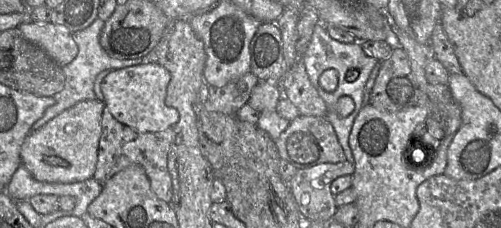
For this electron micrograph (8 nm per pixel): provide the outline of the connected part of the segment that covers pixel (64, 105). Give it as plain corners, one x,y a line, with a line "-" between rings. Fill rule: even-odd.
97,17
86,29
71,33
78,45
78,54
72,62
62,67
66,78
64,89
53,96
56,101
55,104
49,107
44,115
33,124
32,131
39,129
48,121
80,101
97,99
94,92
94,82
101,71
117,70
145,64
142,63
143,57
136,59
116,59
108,55
100,44
100,34
104,23
105,21

